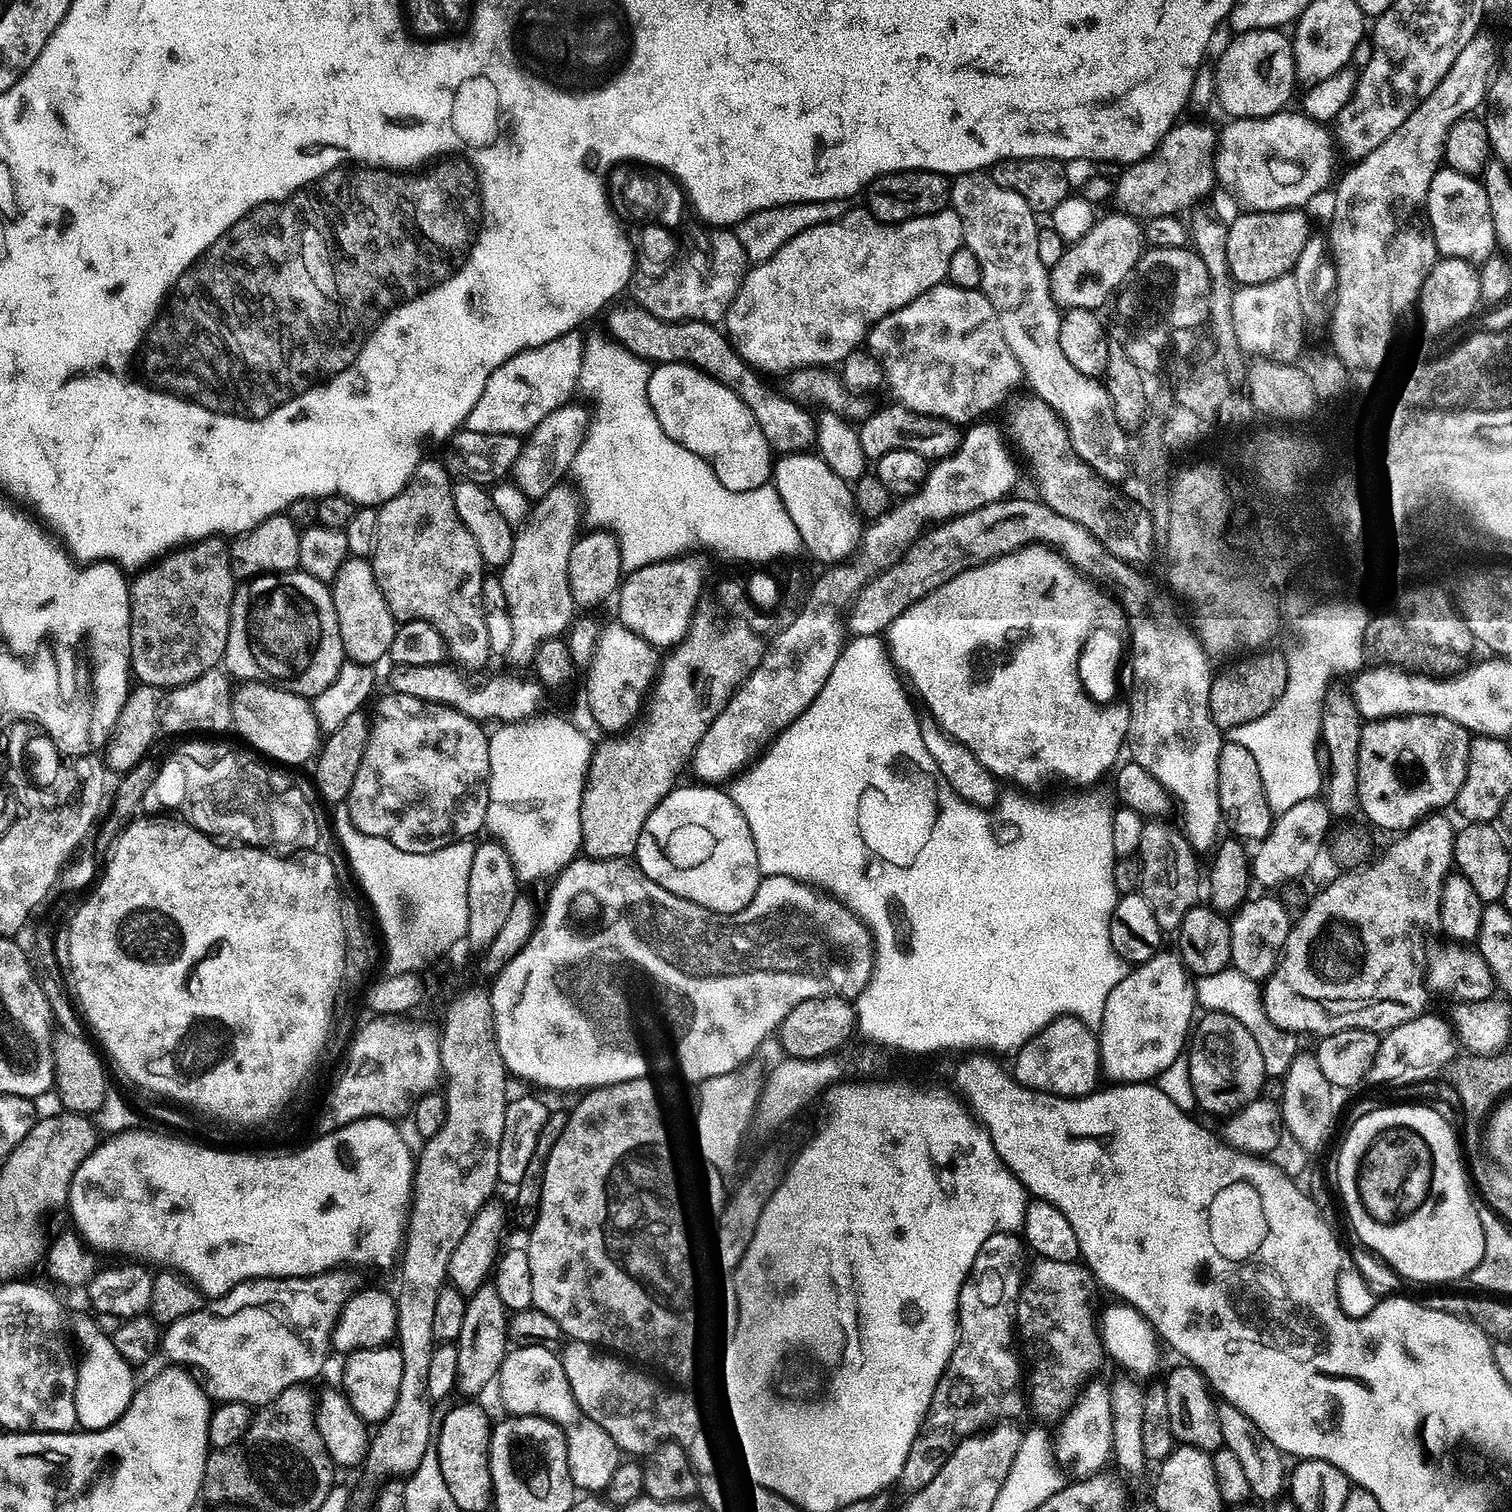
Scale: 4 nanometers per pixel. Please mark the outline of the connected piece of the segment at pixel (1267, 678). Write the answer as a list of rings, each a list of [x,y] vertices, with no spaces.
[[[1260,650],[1255,654],[1248,654],[1245,660],[1240,660],[1237,664],[1232,664],[1229,668],[1224,668],[1215,673],[1210,686],[1210,718],[1222,730],[1231,730],[1242,726],[1246,722],[1254,722],[1262,718],[1282,697],[1288,680],[1287,662],[1283,651],[1268,652],[1270,650]]]

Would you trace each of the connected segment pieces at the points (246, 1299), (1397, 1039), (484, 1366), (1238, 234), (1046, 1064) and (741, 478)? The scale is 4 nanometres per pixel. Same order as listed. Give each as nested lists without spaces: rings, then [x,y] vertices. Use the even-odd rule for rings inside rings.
[[[329,1270],[327,1272],[320,1272],[317,1276],[269,1276],[259,1280],[247,1280],[245,1284],[234,1286],[224,1296],[209,1299],[204,1307],[194,1310],[194,1314],[186,1314],[186,1318],[178,1318],[178,1322],[167,1325],[162,1332],[163,1355],[168,1355],[172,1359],[169,1361],[173,1365],[189,1366],[194,1370],[201,1368],[209,1376],[209,1380],[206,1380],[206,1391],[213,1401],[225,1404],[242,1402],[249,1406],[269,1404],[274,1398],[278,1398],[278,1394],[282,1394],[282,1390],[292,1388],[296,1384],[312,1382],[308,1380],[314,1379],[323,1370],[324,1363],[328,1360],[328,1352],[330,1353],[332,1332],[336,1328],[337,1320],[348,1300],[358,1291],[355,1274],[344,1271],[348,1270]]]
[[[1425,1014],[1402,1026],[1394,1026],[1380,1036],[1378,1054],[1374,1054],[1374,1066],[1370,1066],[1367,1083],[1416,1084],[1419,1080],[1439,1077],[1451,1060],[1458,1055],[1458,1042],[1447,1019]]]
[[[486,1282],[476,1292],[467,1297],[462,1324],[454,1341],[454,1355],[456,1358],[455,1391],[461,1392],[461,1397],[476,1398],[476,1395],[493,1383],[497,1377],[500,1363],[509,1347],[510,1341],[505,1335],[505,1327],[509,1320],[509,1313],[493,1283]]]
[[[1303,209],[1284,211],[1256,211],[1239,213],[1228,224],[1226,257],[1232,278],[1239,285],[1256,285],[1289,275],[1299,254],[1312,234],[1312,228]]]
[[[1059,1016],[1015,1053],[1014,1078],[1021,1088],[1049,1092],[1055,1096],[1088,1096],[1102,1080],[1100,1042],[1097,1033],[1073,1016]]]
[[[687,361],[656,364],[648,373],[647,397],[663,433],[706,460],[722,486],[745,492],[769,483],[774,456],[758,420],[748,404],[716,377]]]

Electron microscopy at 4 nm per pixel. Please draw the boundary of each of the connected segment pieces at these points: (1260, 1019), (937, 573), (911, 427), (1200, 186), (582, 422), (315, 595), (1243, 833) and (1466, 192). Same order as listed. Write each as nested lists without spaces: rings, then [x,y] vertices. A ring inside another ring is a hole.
[[[1231,966],[1218,971],[1217,974],[1204,975],[1195,979],[1197,1005],[1207,1012],[1230,1014],[1237,1018],[1242,1026],[1249,1030],[1254,1042],[1261,1051],[1263,1070],[1267,1077],[1283,1077],[1289,1070],[1291,1062],[1299,1053],[1299,1037],[1284,1032],[1270,1020],[1265,1010],[1263,987],[1257,980],[1247,978],[1236,968]]]
[[[1039,498],[1012,499],[995,500],[921,531],[920,535],[899,553],[900,560],[893,559],[887,567],[877,572],[847,605],[847,635],[880,636],[887,633],[894,618],[914,606],[914,602],[926,598],[926,594],[938,590],[938,586],[950,582],[950,578],[962,574],[962,570],[1004,556],[1007,552],[1016,552],[1017,549],[1035,542],[1059,550],[1074,568],[1095,581],[1113,580],[1117,590],[1124,595],[1126,603],[1140,608],[1147,602],[1148,584],[1136,573],[1137,569],[1128,561],[1110,555],[1086,529],[1078,526],[1078,522],[1062,518],[1062,514],[1050,510],[1050,506],[1046,506]]]
[[[892,402],[889,408],[880,408],[873,416],[866,417],[858,431],[862,450],[872,462],[882,458],[882,454],[890,454],[890,450],[914,450],[927,456],[929,461],[943,460],[959,448],[962,439],[957,425],[941,420],[938,416],[924,416],[899,402]]]
[[[1177,122],[1162,138],[1155,152],[1137,164],[1129,164],[1123,169],[1120,177],[1114,180],[1114,199],[1121,213],[1126,216],[1147,218],[1150,216],[1174,216],[1184,214],[1193,207],[1196,198],[1213,191],[1217,183],[1214,155],[1216,153],[1217,129],[1208,124],[1184,124]]]
[[[569,402],[560,408],[555,408],[523,437],[520,453],[512,466],[510,480],[511,483],[519,486],[522,494],[526,494],[529,501],[535,502],[550,494],[550,490],[554,490],[563,481],[560,479],[569,475],[574,454],[578,452],[578,446],[584,441],[586,427],[585,409],[583,412],[575,404]]]
[[[302,571],[278,572],[254,576],[236,585],[230,610],[230,634],[222,661],[223,671],[242,682],[271,682],[287,692],[314,698],[338,678],[338,670],[346,663],[338,614],[335,613],[331,587],[325,581]]]
[[[1225,741],[1218,756],[1218,794],[1221,815],[1231,832],[1239,839],[1260,840],[1267,836],[1274,826],[1274,813],[1266,800],[1266,792],[1262,787],[1262,776],[1254,754],[1241,743]]]
[[[1441,166],[1434,178],[1430,178],[1426,224],[1432,230],[1436,251],[1441,257],[1466,260],[1479,266],[1497,251],[1489,199],[1477,177],[1458,174],[1458,170]]]

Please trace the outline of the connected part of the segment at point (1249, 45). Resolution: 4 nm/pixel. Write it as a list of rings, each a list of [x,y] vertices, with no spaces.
[[[1255,28],[1231,38],[1214,63],[1215,103],[1232,118],[1263,118],[1281,111],[1297,87],[1291,39],[1278,28]]]

